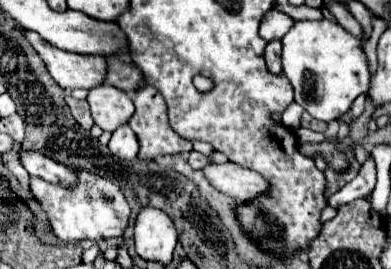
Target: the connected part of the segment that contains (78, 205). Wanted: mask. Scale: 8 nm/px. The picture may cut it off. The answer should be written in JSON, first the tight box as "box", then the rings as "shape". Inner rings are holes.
{"box":[30,169,130,243],"shape":[[[74,169],[78,175],[78,183],[74,189],[64,189],[60,185],[46,183],[38,177],[30,179],[30,189],[34,189],[34,195],[40,199],[42,207],[46,209],[54,233],[64,241],[64,243],[78,243],[82,239],[112,239],[112,237],[122,237],[122,233],[128,227],[130,221],[130,207],[118,187],[118,183],[110,177],[100,177],[92,175],[86,171]]]}

